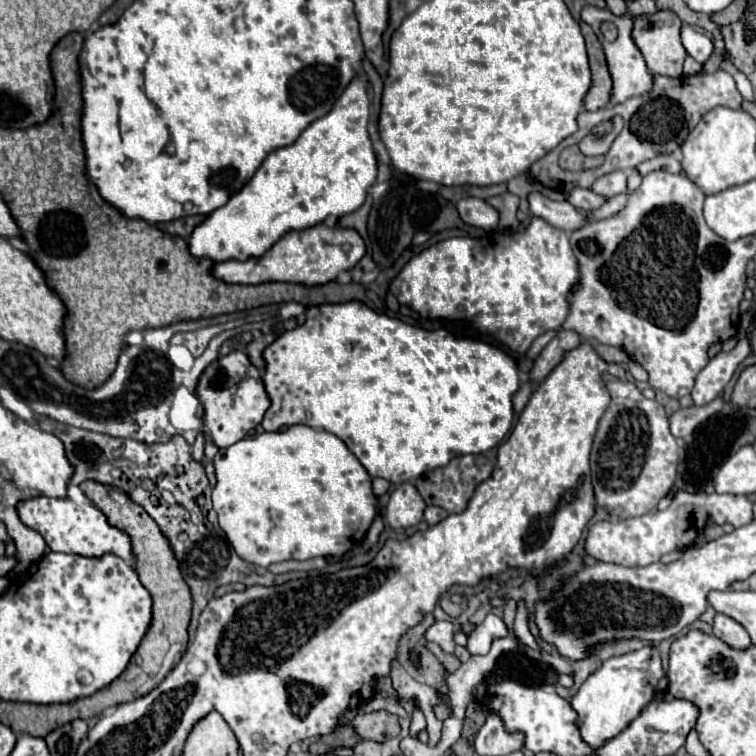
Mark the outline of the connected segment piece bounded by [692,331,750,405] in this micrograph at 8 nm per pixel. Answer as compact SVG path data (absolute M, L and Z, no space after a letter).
M742 331L738 345L732 351L720 351L716 357L708 361L708 365L698 373L696 385L692 389L692 399L696 405L710 403L716 395L724 391L728 381L732 379L738 365L750 355L750 345L746 339L746 331Z

